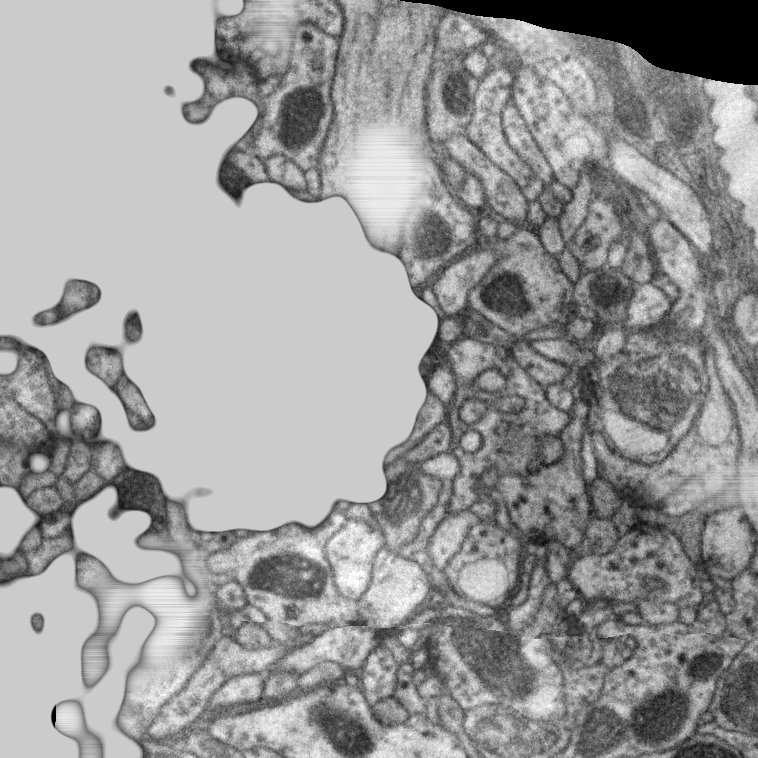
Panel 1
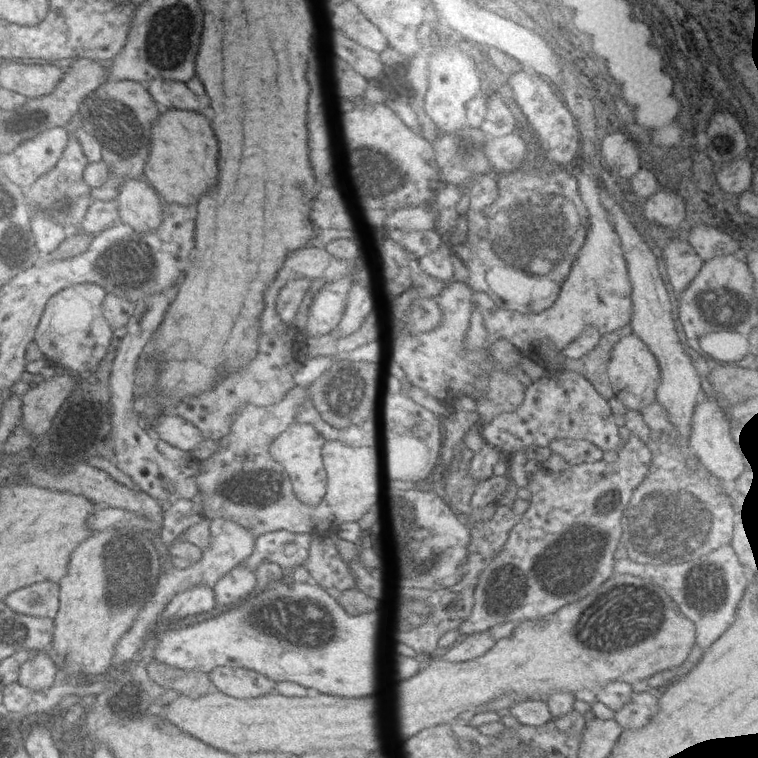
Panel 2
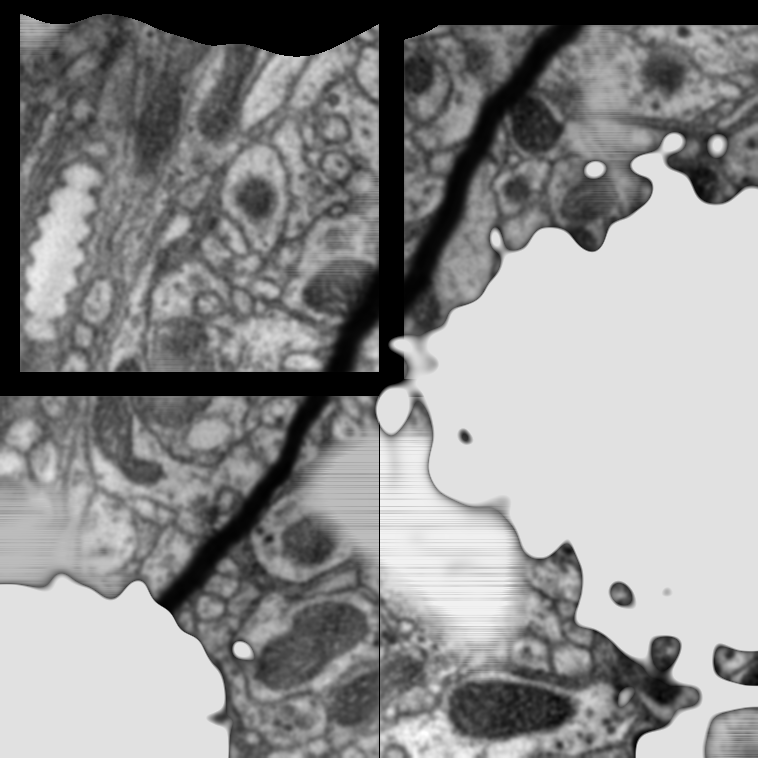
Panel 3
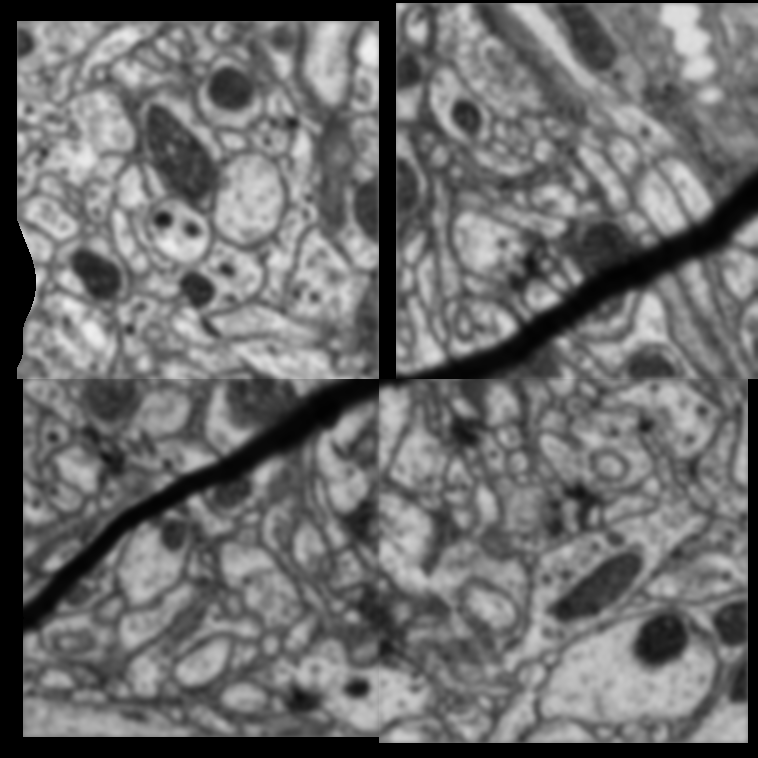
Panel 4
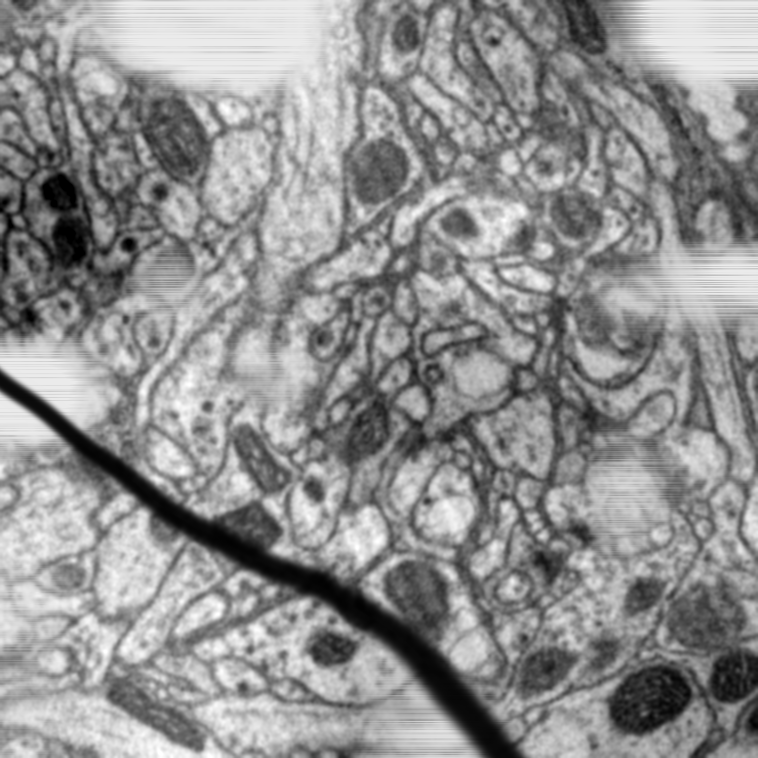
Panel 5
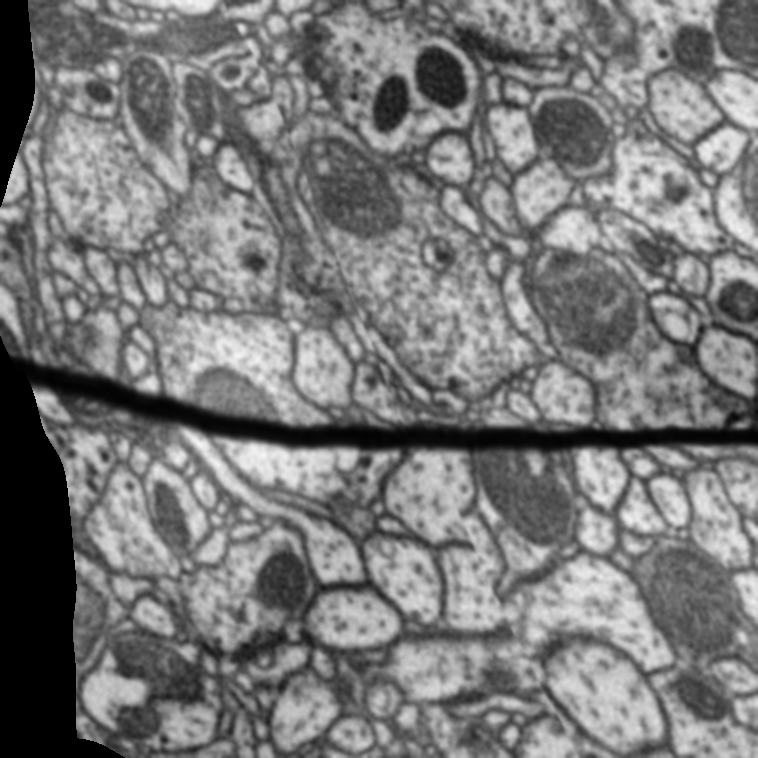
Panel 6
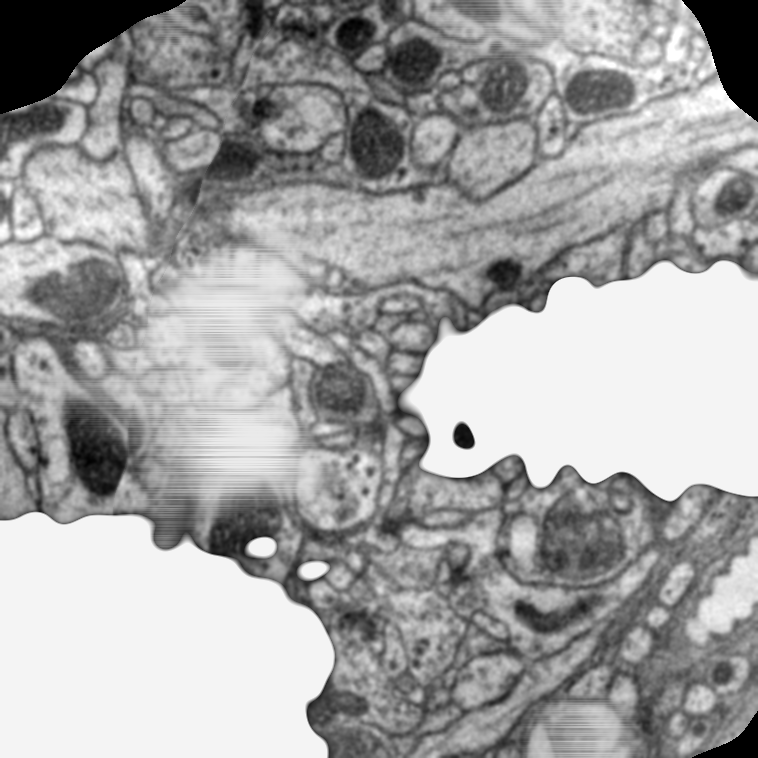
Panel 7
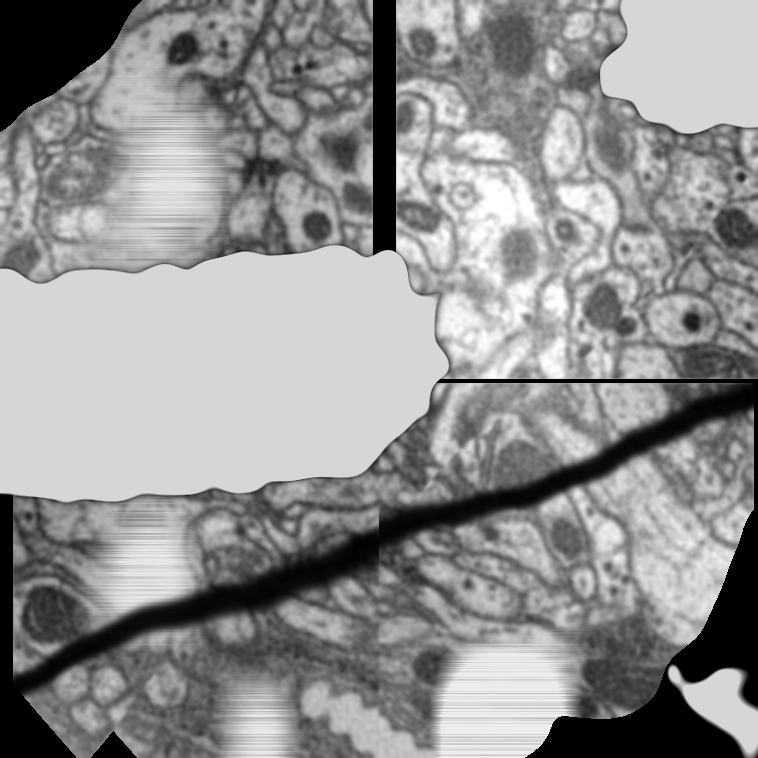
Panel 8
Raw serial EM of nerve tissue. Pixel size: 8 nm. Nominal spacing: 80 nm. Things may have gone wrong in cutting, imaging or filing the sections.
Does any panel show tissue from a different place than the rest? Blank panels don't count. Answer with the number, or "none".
6

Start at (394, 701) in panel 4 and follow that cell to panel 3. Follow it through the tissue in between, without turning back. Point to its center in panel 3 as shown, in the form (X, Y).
(487, 722)

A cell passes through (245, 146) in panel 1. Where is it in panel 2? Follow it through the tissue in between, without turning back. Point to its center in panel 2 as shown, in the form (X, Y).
(11, 129)

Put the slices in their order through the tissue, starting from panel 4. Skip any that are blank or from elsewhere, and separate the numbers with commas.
4, 8, 5, 1, 2, 7, 3

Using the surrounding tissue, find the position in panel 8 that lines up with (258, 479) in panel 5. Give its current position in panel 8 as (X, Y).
(362, 194)

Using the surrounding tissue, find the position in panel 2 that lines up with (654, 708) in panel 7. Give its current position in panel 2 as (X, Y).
(729, 223)

